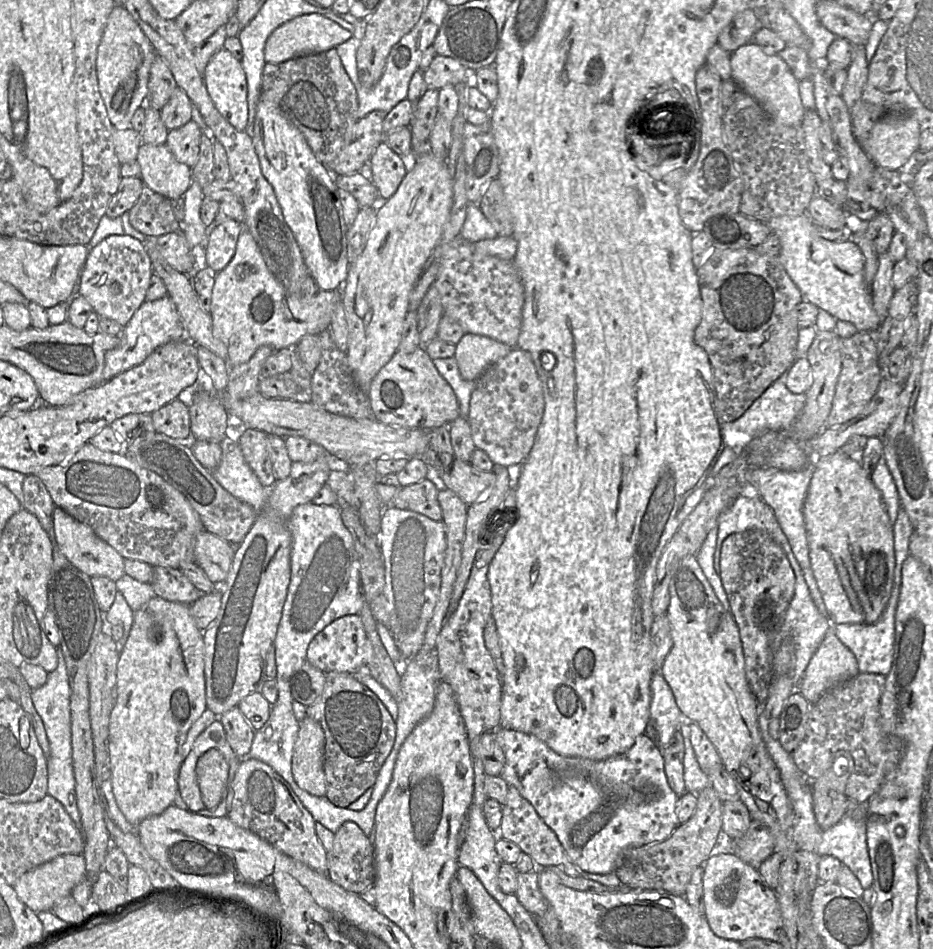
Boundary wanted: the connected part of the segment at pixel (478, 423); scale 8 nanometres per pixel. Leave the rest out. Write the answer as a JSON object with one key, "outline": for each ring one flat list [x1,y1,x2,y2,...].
{"outline":[[514,347,476,380,466,418,475,447,486,452,495,466,520,468,533,446,543,410,542,385,531,356]]}

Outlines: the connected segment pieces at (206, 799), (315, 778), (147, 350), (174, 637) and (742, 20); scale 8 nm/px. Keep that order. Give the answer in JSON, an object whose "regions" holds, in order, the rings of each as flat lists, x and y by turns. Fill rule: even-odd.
{"regions":[[[217,749,203,753,196,763,201,799,206,809,215,809,227,795,229,764]],[[305,717,299,722,299,731,292,756,292,775,298,786,313,796,326,796,324,774,325,735,321,725,312,718]],[[168,295,155,301,144,301,127,325,123,327,120,344,106,353,103,382,141,364,157,348,169,341,180,340,183,330,177,308]],[[154,596,148,602,134,612,133,623,128,639,126,640,117,662,116,668,116,699,110,713,109,734,108,734,108,757,110,781,116,804,125,819,134,828,138,824,154,815,161,814,167,807,174,804,177,788,177,776,182,764,183,744,187,733,193,723,203,714,207,708,204,676,204,640,203,632,195,624,189,613,189,606,177,602,165,600,159,596]],[[752,8,737,13,720,32,717,43,732,53,740,46,751,42,759,27,759,20]]]}

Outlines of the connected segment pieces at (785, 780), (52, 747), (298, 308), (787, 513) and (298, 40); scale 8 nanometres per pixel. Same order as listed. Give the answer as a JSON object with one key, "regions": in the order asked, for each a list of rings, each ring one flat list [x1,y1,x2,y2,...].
{"regions":[[[759,714,758,724,766,748,780,771,782,783,793,808,793,841,796,844,796,850,814,852,819,856,834,856,853,872,863,889,871,887,873,874,867,845,866,821,862,818,845,815,829,829,821,829,814,813,812,782,797,767,791,753,782,747,778,739,770,735,768,729,769,719,764,714]],[[56,647,57,667,48,674,44,685,31,690,31,700,35,710,42,719,49,742,49,755,46,759,47,794,61,803,75,826,82,831,80,814,75,797,75,778,72,764,70,686,63,653]],[[245,228,238,237,233,258,215,277,209,314,214,335,227,347,228,364,238,366,246,363,261,346,270,346,275,351,293,349,303,336,319,335,328,330,334,309,342,302,342,296,341,288,319,290,313,296,304,297,286,294,283,286,269,271,253,236]],[[809,465,795,471,784,471,774,467,748,467,742,474,737,474,736,477,739,483,749,484,745,483,745,481,750,482,751,485,758,490,762,499,773,509,782,531,786,535,793,554,801,568,803,577,816,607,820,613,828,616,811,567,809,545,803,514,804,501,809,488,811,475,811,465]],[[321,14,298,16,275,29,268,37,264,47,266,63,281,63,287,60,321,53,336,48,351,38,352,33]]]}

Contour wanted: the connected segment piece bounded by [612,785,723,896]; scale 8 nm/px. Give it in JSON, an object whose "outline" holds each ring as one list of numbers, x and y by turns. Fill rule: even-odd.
{"outline":[[707,786,697,794,697,806,691,818,679,824,663,841,622,850,612,872,631,891,655,890,684,896,693,871,708,859,722,831,722,804,712,786]]}

